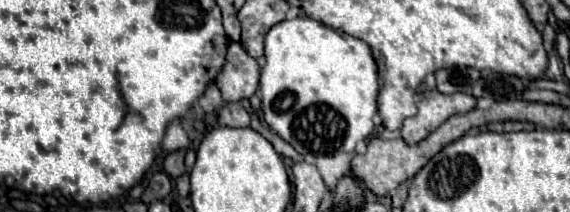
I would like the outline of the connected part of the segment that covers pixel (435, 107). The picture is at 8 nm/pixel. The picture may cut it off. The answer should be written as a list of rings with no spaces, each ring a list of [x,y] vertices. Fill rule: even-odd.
[[[428,90],[420,94],[416,106],[418,114],[406,118],[400,128],[400,136],[408,146],[424,140],[432,130],[436,130],[436,126],[440,126],[450,116],[472,110],[476,106],[476,98],[460,92],[442,94],[438,90]]]

